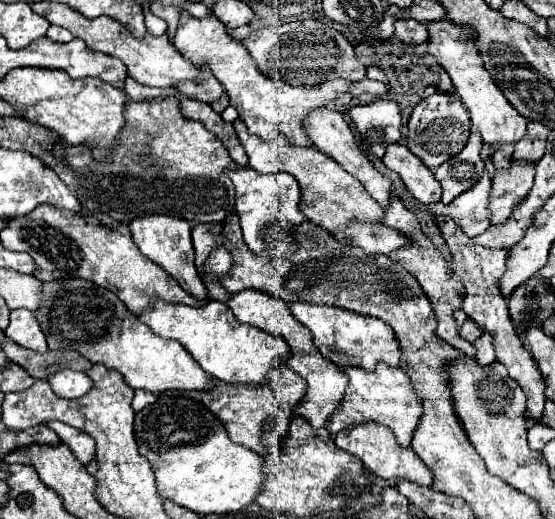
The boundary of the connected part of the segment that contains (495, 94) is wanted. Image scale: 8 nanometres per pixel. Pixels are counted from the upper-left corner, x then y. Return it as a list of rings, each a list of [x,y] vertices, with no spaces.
[[[430,21],[428,23],[428,53],[432,53],[438,59],[438,65],[450,75],[456,93],[462,97],[462,103],[470,115],[470,121],[474,129],[482,135],[486,143],[498,143],[498,153],[492,155],[492,163],[496,169],[504,169],[512,161],[514,143],[520,141],[520,137],[526,133],[526,119],[514,111],[510,101],[506,101],[504,93],[498,89],[490,73],[486,73],[482,65],[482,57],[478,49],[474,49],[476,31],[470,25],[456,25],[452,21]]]

